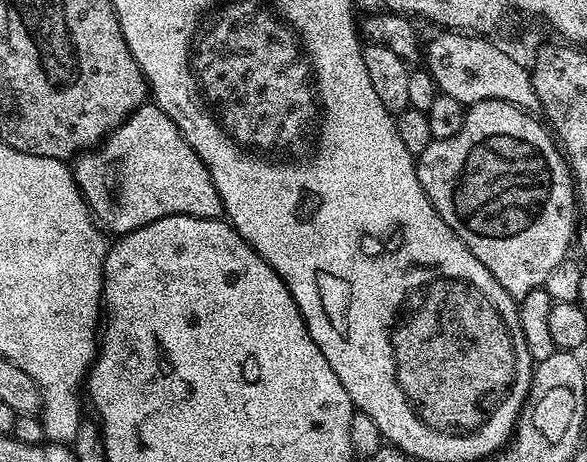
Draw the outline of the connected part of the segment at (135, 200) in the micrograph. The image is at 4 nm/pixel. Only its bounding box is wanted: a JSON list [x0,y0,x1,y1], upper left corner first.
[73,101,223,236]

